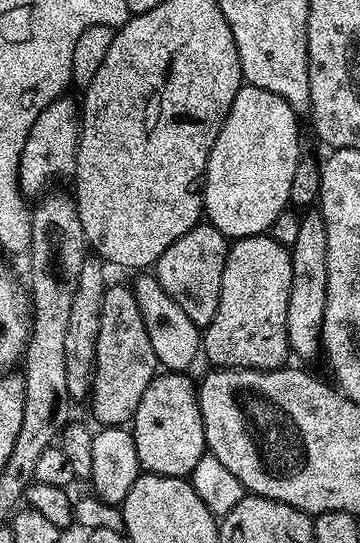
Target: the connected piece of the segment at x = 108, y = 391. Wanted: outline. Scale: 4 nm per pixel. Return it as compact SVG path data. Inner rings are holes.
M110 284L103 295L101 322L99 323L99 343L97 358L93 368L93 417L105 427L121 427L132 422L135 411L139 407L139 399L143 399L143 391L157 376L159 366L155 351L151 351L151 339L147 339L147 327L143 327L143 315L139 315L139 303L135 303L135 295L128 284Z

